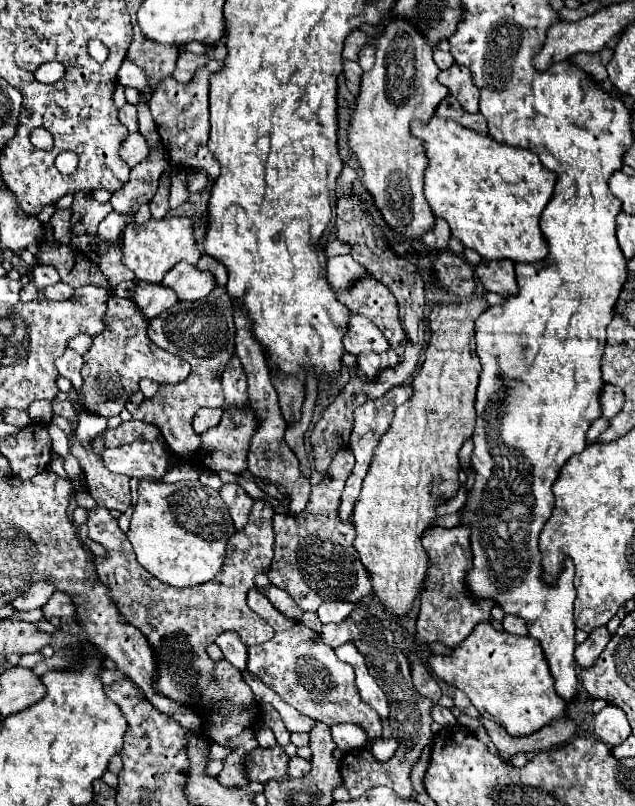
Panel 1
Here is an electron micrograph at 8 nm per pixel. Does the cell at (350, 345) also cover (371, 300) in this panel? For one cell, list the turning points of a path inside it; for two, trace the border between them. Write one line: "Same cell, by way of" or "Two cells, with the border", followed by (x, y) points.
Two cells, with the border (351, 314), (363, 315), (374, 325), (377, 325), (378, 329), (384, 332), (386, 339), (392, 347)

